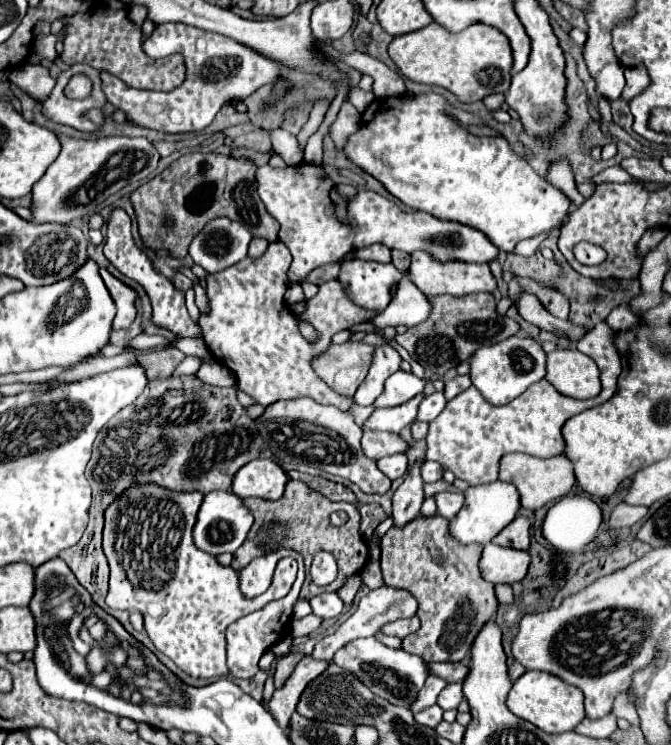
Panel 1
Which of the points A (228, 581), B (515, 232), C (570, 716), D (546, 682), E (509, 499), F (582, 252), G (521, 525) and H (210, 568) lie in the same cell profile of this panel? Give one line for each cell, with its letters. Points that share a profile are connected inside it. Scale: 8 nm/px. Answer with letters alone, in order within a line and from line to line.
A H
B
C D
E
F
G

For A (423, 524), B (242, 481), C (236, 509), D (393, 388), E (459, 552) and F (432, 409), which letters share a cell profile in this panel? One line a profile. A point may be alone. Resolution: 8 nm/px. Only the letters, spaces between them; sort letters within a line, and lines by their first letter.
A E
B
C
D
F

